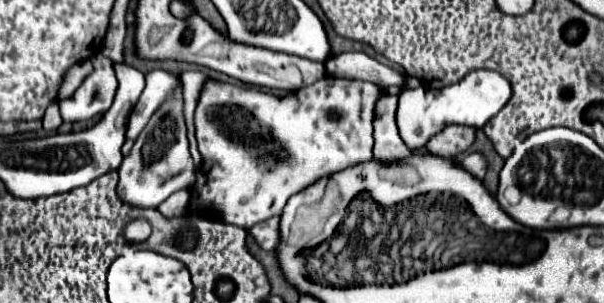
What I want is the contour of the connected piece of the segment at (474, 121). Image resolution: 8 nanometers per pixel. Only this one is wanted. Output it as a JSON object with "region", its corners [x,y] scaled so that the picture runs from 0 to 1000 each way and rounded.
{"region":[[[786,228],[773,241],[760,274],[733,287],[730,300],[714,300],[707,287],[667,300],[661,314],[661,360],[657,360],[657,413],[664,459],[684,498],[704,485],[704,472],[720,439],[727,439],[733,419],[747,406],[796,426],[796,413],[816,393],[843,327],[846,327],[846,274],[829,241],[813,228]]]}

